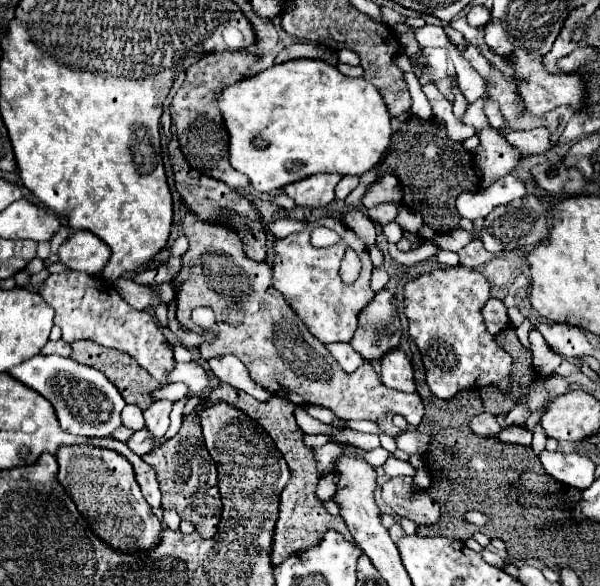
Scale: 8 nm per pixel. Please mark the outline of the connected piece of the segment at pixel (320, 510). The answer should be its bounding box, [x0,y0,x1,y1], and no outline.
[210,385,354,565]

